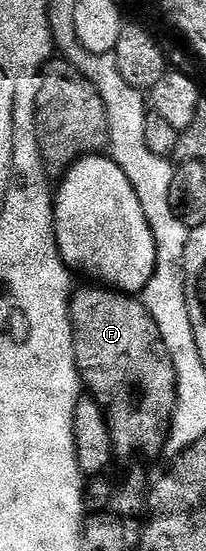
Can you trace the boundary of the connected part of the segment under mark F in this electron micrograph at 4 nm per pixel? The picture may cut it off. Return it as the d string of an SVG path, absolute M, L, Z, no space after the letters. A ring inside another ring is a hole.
M95 287L71 293L70 322L78 375L89 395L100 404L119 457L140 452L146 456L160 454L177 398L171 354L137 297Z

